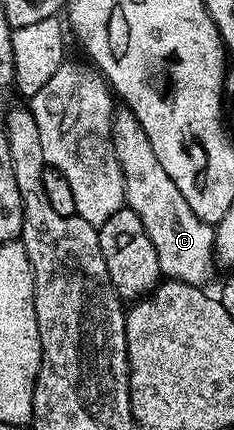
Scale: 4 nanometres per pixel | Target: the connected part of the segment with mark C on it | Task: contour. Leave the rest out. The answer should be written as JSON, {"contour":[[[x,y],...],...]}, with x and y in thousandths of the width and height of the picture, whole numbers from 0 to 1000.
{"contour":[[[491,253],[470,326],[530,409],[538,479],[598,502],[598,521],[615,521],[650,577],[667,577],[667,605],[684,605],[697,640],[752,656],[876,667],[897,635],[923,628],[915,526],[855,512],[855,502],[803,484],[803,465],[769,456],[769,437],[752,437],[735,409],[718,409],[684,372],[667,372],[667,353],[560,256]]]}

